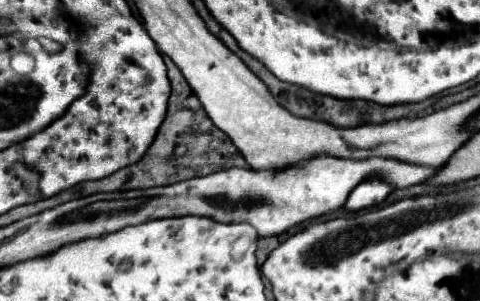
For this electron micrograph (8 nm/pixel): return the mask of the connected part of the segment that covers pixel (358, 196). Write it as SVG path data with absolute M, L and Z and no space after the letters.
M369 178L365 182L361 182L347 198L347 204L345 204L345 210L349 212L359 212L363 208L371 208L371 206L377 206L381 204L387 194L391 192L391 186L381 182L379 178Z

